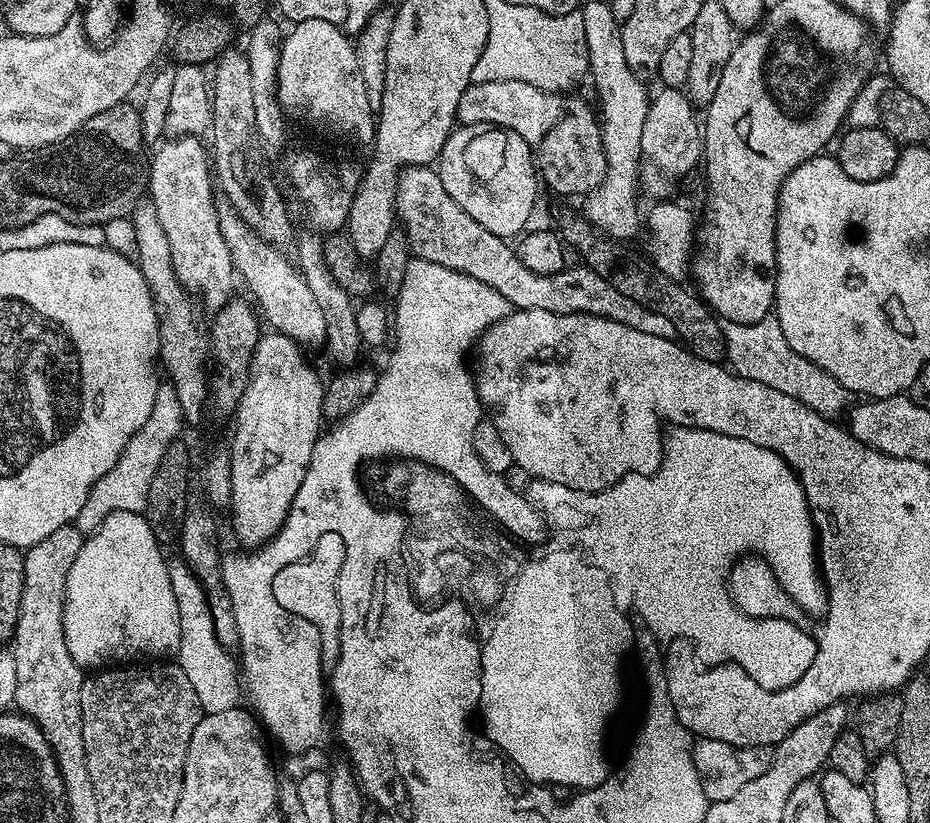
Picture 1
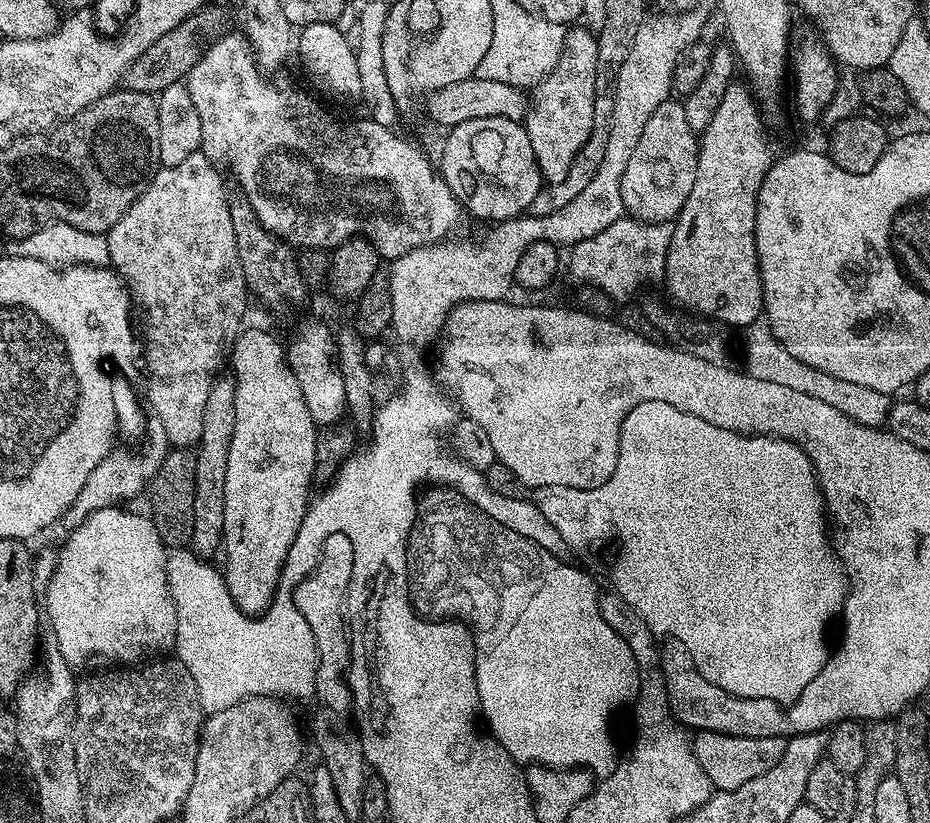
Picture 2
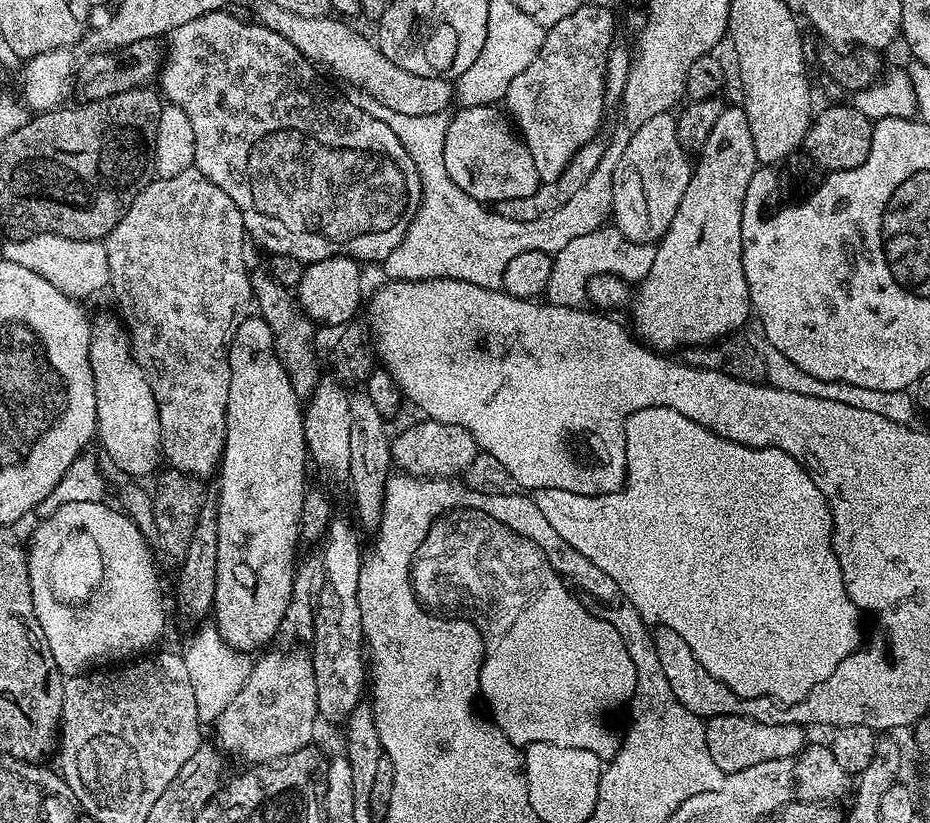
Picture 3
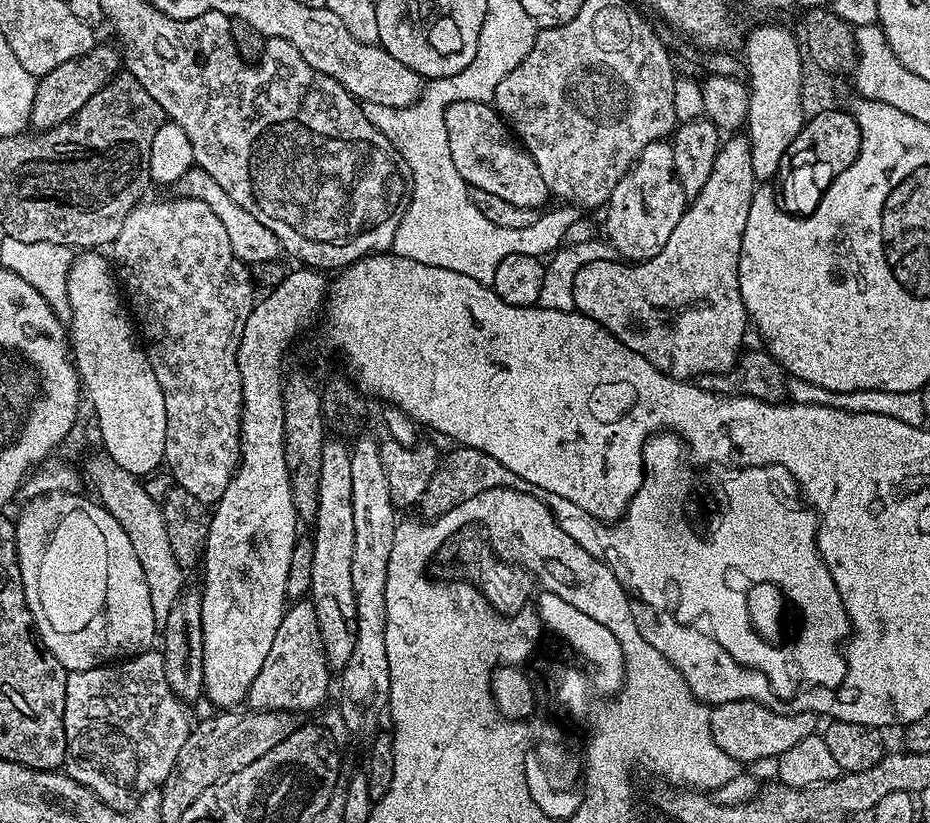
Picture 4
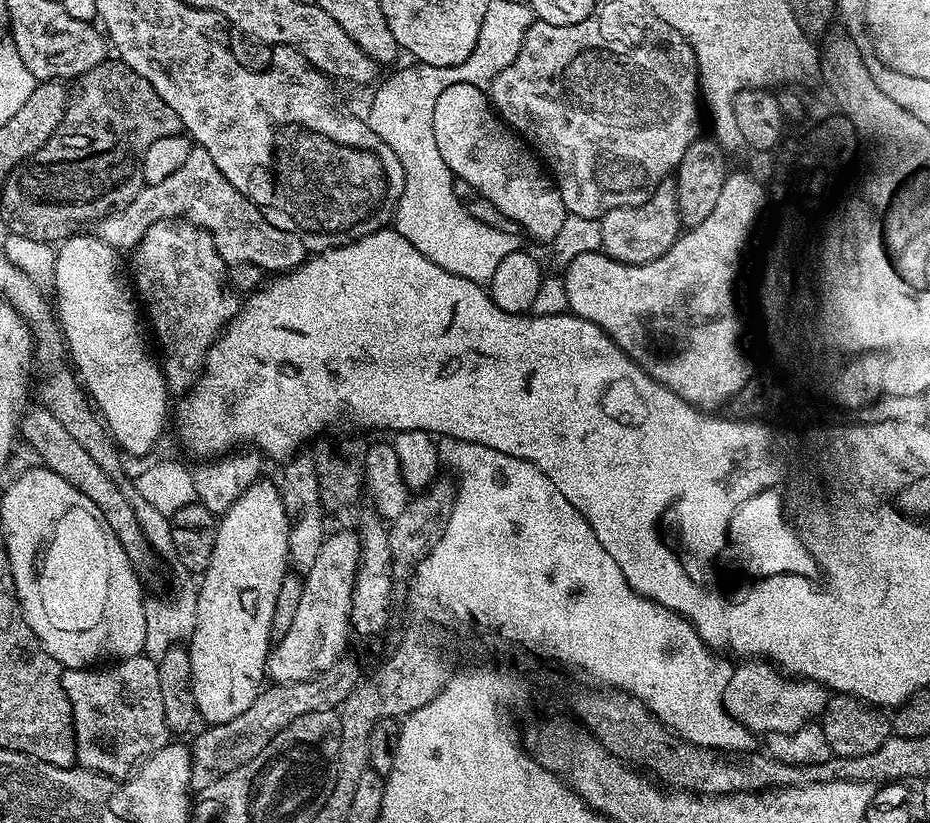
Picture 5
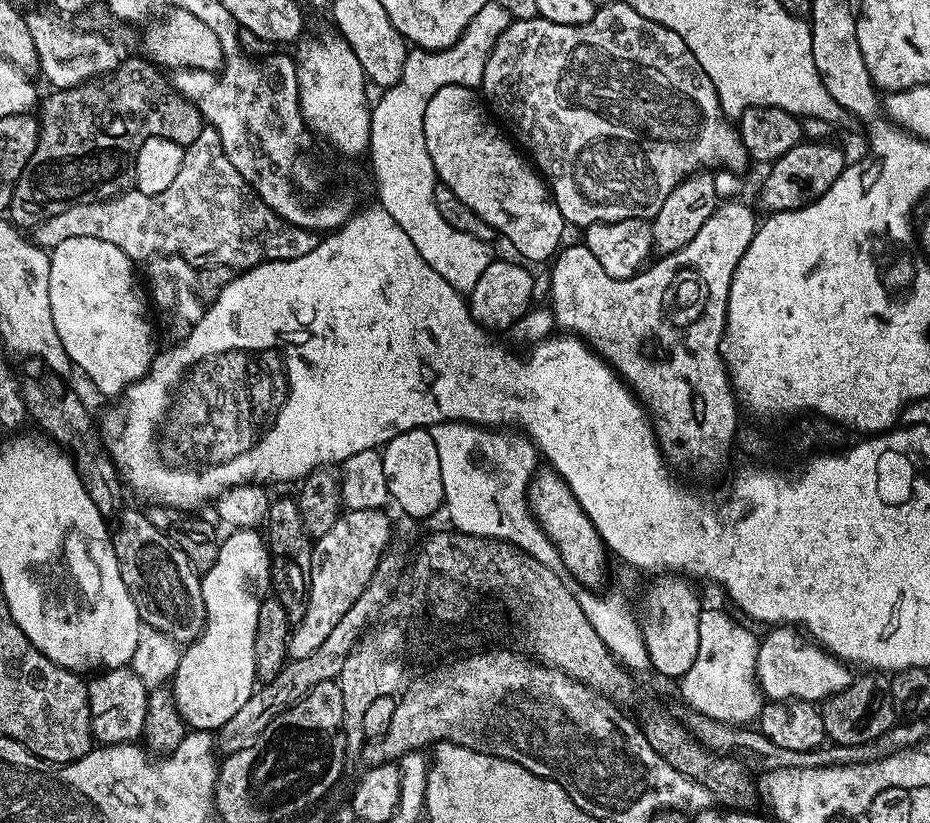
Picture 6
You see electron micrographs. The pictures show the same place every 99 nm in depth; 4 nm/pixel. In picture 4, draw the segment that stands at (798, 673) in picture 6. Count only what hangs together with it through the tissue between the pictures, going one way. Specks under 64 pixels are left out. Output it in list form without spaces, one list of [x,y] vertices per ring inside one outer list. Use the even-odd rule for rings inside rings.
[[[737,700],[733,705],[725,705],[724,708],[716,711],[713,717],[716,738],[724,745],[726,754],[730,754],[735,760],[747,762],[747,760],[770,759],[771,761],[780,757],[786,750],[790,750],[790,746],[802,742],[802,738],[813,735],[817,731],[817,713],[807,710],[782,711],[769,707],[759,700]]]

